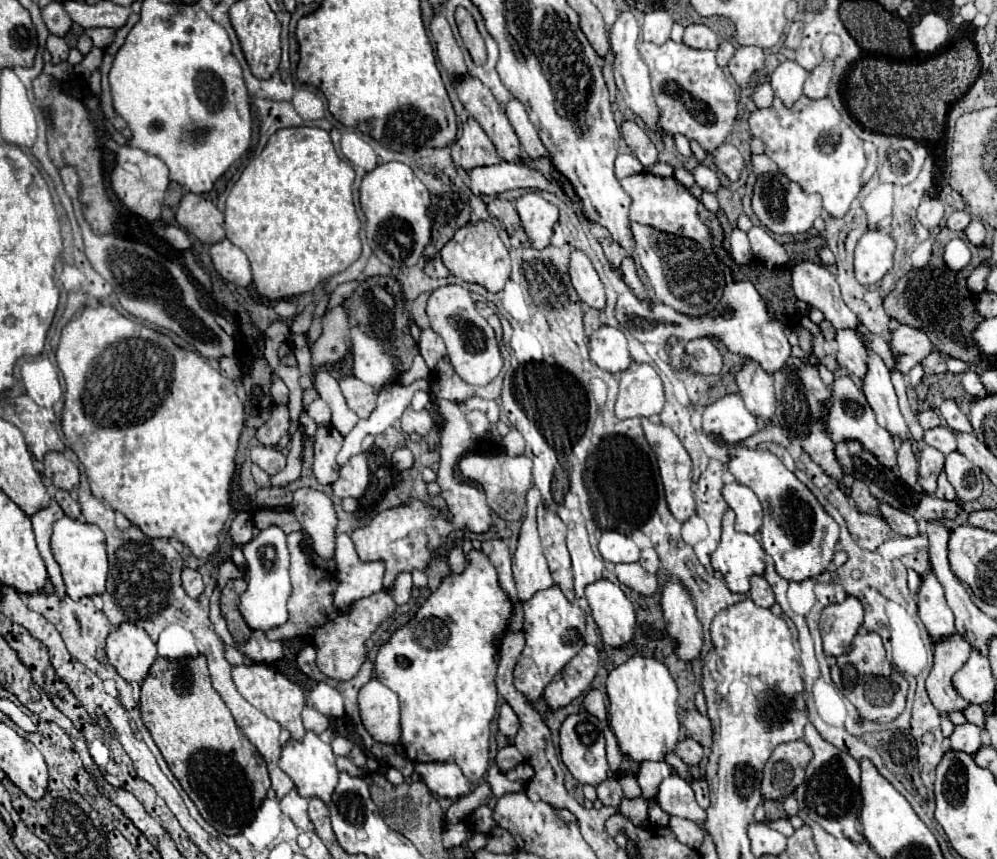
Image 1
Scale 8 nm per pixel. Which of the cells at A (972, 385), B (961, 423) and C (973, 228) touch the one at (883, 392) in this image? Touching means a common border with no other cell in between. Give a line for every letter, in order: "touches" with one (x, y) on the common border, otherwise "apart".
A: apart
B: apart
C: apart

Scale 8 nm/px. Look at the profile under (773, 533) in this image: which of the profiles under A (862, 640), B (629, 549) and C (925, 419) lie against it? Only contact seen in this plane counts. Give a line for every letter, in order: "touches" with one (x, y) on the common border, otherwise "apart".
A: apart
B: apart
C: apart

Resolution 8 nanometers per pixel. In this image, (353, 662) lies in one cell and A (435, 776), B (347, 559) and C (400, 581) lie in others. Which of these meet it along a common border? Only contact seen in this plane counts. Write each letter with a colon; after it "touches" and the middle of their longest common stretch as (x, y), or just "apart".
A: apart
B: touches (353, 600)
C: touches (392, 598)

